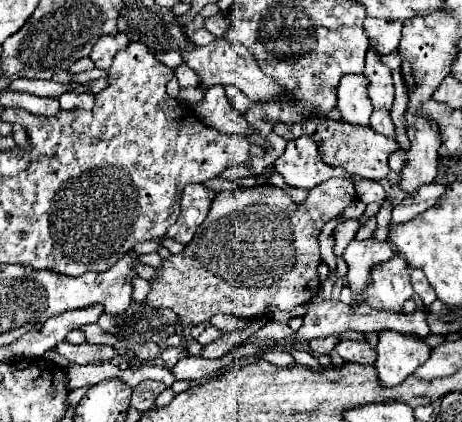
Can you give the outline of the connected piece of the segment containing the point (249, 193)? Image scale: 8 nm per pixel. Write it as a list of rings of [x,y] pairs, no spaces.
[[[329,178],[309,190],[305,204],[291,202],[289,194],[275,186],[253,186],[239,192],[219,192],[213,200],[211,212],[197,228],[193,240],[181,254],[169,256],[157,268],[151,290],[145,298],[153,310],[163,306],[173,308],[185,324],[207,324],[213,314],[233,314],[237,318],[269,316],[277,310],[289,312],[295,306],[309,304],[319,294],[317,266],[321,262],[319,232],[335,216],[341,214],[357,198],[351,182],[341,178]]]

